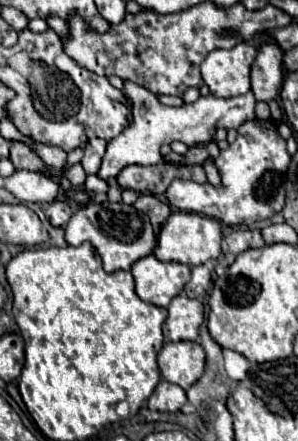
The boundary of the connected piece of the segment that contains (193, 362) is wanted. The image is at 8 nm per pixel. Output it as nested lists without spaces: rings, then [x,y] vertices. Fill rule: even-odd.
[[[178,341],[164,343],[158,353],[158,367],[166,381],[180,385],[182,389],[190,389],[204,373],[206,353],[194,341]]]

